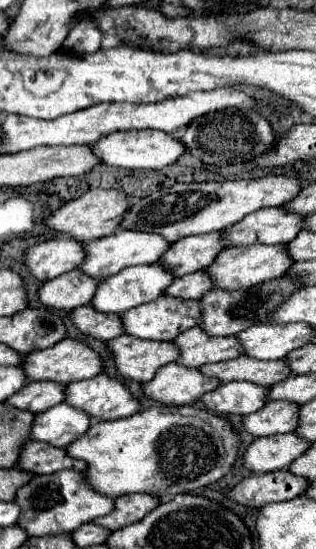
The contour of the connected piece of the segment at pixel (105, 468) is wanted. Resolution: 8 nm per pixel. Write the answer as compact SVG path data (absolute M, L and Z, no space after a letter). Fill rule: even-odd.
M149 407L127 419L99 421L93 423L79 439L65 447L67 455L73 459L83 459L87 469L83 471L87 485L97 493L107 493L105 497L121 497L133 493L149 493L159 499L169 499L177 493L189 493L221 479L233 465L239 449L239 437L233 435L229 423L211 411L197 407ZM209 419L219 419L219 429L209 423Z

